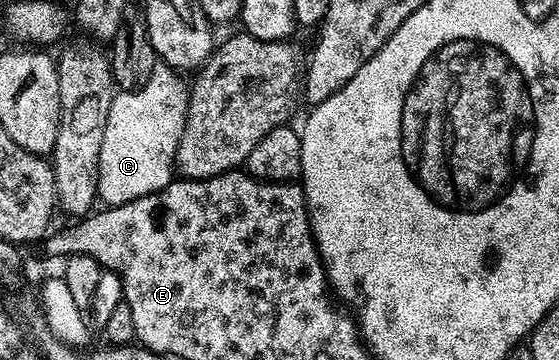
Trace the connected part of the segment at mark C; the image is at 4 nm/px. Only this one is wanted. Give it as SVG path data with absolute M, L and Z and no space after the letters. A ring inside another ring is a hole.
M159 61L144 87L114 94L99 149L97 193L104 206L130 203L161 191L174 180L178 143L188 115L188 92L180 79L178 72Z

